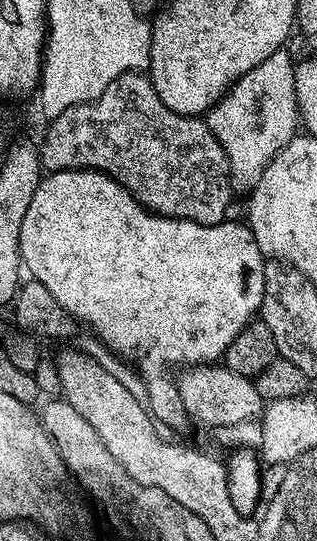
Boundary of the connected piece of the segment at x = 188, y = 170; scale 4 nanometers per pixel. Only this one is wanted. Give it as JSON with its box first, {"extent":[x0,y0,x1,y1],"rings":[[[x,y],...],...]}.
{"extent":[40,71,232,225],"rings":[[[137,71],[116,77],[116,81],[112,81],[104,93],[100,93],[100,97],[64,109],[64,113],[60,113],[60,117],[53,119],[46,128],[40,143],[40,154],[47,172],[91,170],[110,175],[157,215],[196,221],[200,225],[221,223],[227,218],[226,210],[230,207],[232,196],[230,162],[220,141],[205,118],[181,115],[168,109],[168,105],[160,101],[149,78]]]}

